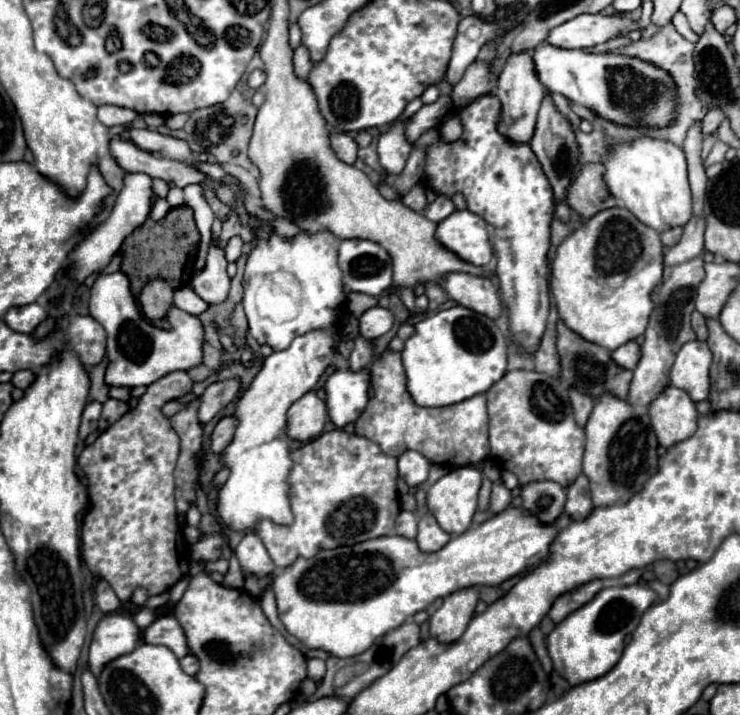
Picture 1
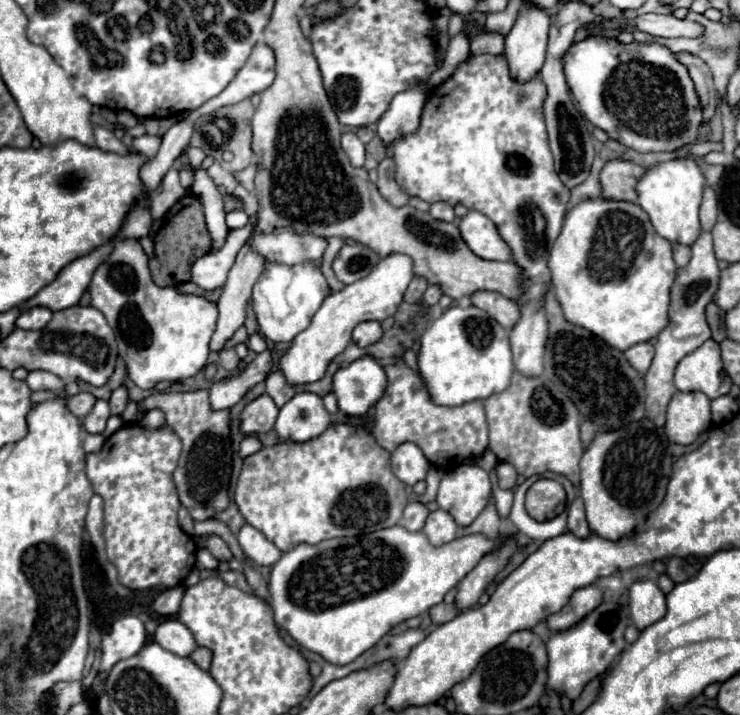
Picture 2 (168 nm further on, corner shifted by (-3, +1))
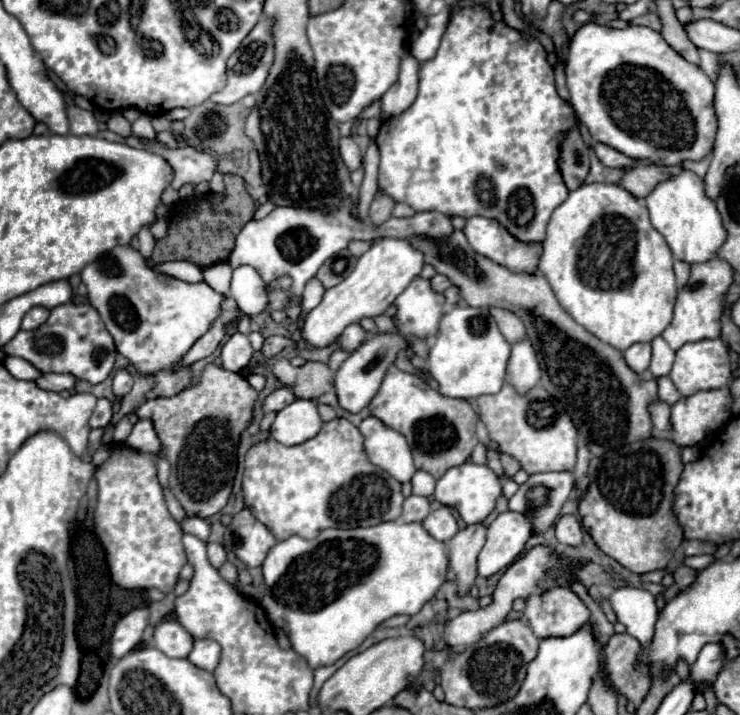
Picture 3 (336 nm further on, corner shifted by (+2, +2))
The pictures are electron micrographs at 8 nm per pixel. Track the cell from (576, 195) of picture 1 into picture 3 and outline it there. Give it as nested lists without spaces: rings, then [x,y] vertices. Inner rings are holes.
[[[635,166],[635,168],[629,168],[625,170],[625,176],[623,176],[623,182],[621,186],[627,188],[635,198],[645,198],[651,194],[651,190],[667,180],[671,176],[671,170],[665,168],[665,166]]]

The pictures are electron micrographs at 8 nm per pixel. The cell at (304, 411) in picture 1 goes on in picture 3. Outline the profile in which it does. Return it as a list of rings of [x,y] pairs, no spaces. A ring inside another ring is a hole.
[[[297,398],[293,404],[277,412],[271,426],[271,438],[285,446],[297,446],[313,438],[321,430],[323,422],[313,400]]]

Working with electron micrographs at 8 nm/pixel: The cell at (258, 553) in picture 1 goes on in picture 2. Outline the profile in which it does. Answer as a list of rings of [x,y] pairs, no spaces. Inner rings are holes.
[[[244,525],[238,533],[238,541],[242,551],[246,553],[246,557],[254,563],[254,565],[274,565],[282,553],[276,549],[276,545],[272,545],[264,533],[260,533],[258,529],[254,529],[252,525]]]

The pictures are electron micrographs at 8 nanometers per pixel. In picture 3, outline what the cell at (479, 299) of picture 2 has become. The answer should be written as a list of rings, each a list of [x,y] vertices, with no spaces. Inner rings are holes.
[[[491,308],[489,312],[491,312],[491,316],[495,316],[495,322],[497,322],[501,334],[507,338],[509,344],[517,344],[517,342],[527,338],[523,322],[513,312],[507,312],[501,308]]]

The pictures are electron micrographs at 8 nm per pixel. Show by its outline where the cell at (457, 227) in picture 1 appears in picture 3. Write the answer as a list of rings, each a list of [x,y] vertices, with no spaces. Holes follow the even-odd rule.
[[[473,216],[467,220],[463,232],[477,254],[505,266],[511,272],[537,272],[541,244],[517,240],[497,220]]]

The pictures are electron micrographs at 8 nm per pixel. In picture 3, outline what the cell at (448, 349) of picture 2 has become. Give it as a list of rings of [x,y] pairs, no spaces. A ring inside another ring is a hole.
[[[455,306],[441,320],[441,328],[439,328],[435,346],[429,352],[427,368],[431,370],[433,378],[439,382],[439,392],[443,396],[469,400],[469,398],[477,398],[477,396],[483,396],[483,394],[497,394],[499,392],[499,388],[505,382],[505,368],[507,368],[509,354],[511,354],[511,344],[499,332],[497,322],[489,314],[489,310],[471,308],[471,306]]]

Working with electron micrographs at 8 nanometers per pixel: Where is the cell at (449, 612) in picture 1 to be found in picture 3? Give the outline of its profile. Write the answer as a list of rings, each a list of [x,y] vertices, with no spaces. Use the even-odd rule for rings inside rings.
[[[505,510],[487,528],[487,540],[479,552],[479,576],[491,576],[511,566],[533,536],[533,524],[523,512]]]

